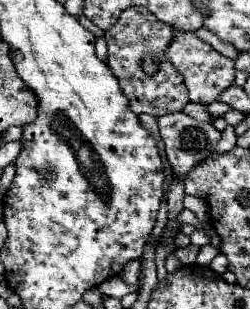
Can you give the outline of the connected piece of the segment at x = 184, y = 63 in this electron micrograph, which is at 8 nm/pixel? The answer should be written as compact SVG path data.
M181 31L175 35L173 43L169 45L169 61L181 71L181 75L185 77L185 85L189 89L189 99L193 103L203 103L209 105L213 101L217 101L217 97L233 83L233 59L225 59L223 55L217 55L213 51L213 47L209 47L205 41L201 41L199 37L195 37L191 31Z

